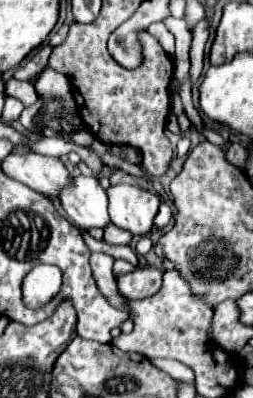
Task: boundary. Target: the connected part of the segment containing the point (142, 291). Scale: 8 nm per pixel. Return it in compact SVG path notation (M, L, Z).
M136 268L130 274L118 276L118 290L126 300L142 300L158 292L162 272L156 268Z

